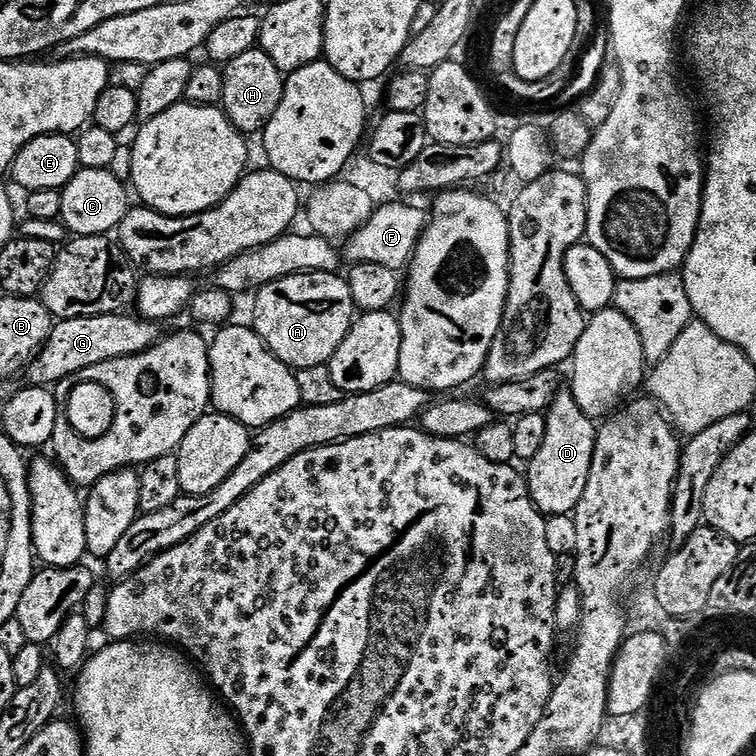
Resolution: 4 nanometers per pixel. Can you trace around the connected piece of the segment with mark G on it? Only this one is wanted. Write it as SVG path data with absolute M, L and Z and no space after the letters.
M124 312L56 320L50 338L40 347L40 352L26 369L27 383L32 386L55 386L67 376L78 374L90 366L98 366L98 362L136 356L161 339L160 328L159 323Z

